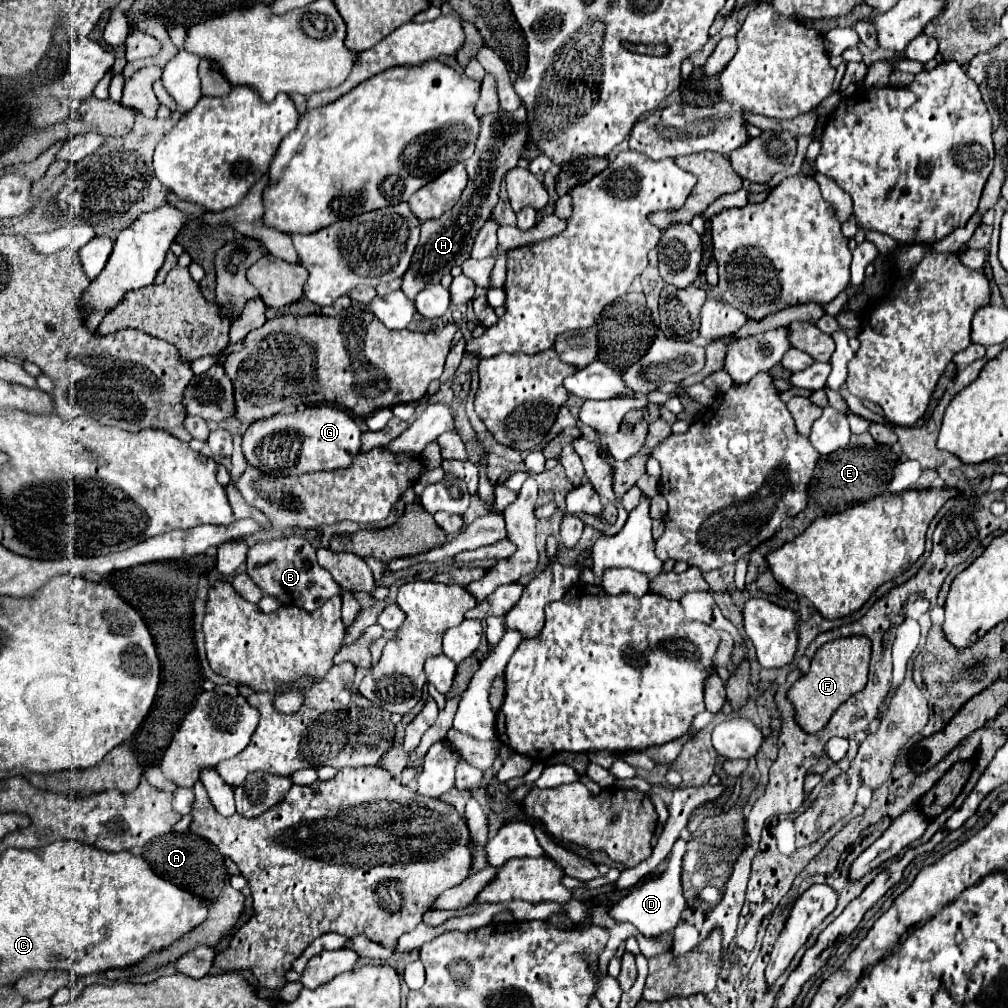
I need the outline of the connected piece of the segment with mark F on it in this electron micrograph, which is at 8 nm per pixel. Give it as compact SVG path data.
M864 636L840 638L824 644L822 650L812 658L808 674L804 674L786 694L794 706L796 724L808 734L816 734L818 730L822 730L836 712L836 708L866 686L868 664L870 664L870 640Z

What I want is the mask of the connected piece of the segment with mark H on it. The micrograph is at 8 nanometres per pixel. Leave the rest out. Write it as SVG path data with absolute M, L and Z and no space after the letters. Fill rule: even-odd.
M520 106L514 112L498 110L494 114L480 118L480 136L476 142L476 150L472 158L466 160L468 186L464 188L460 200L444 216L440 216L438 220L422 222L420 242L416 246L408 272L402 276L402 286L400 286L400 290L410 300L414 300L416 294L422 292L422 288L426 288L428 284L438 284L444 272L448 274L454 266L462 266L464 260L468 260L478 230L486 224L492 210L496 208L500 182L504 174L518 164L526 140L528 140L528 126L526 126L524 106Z

